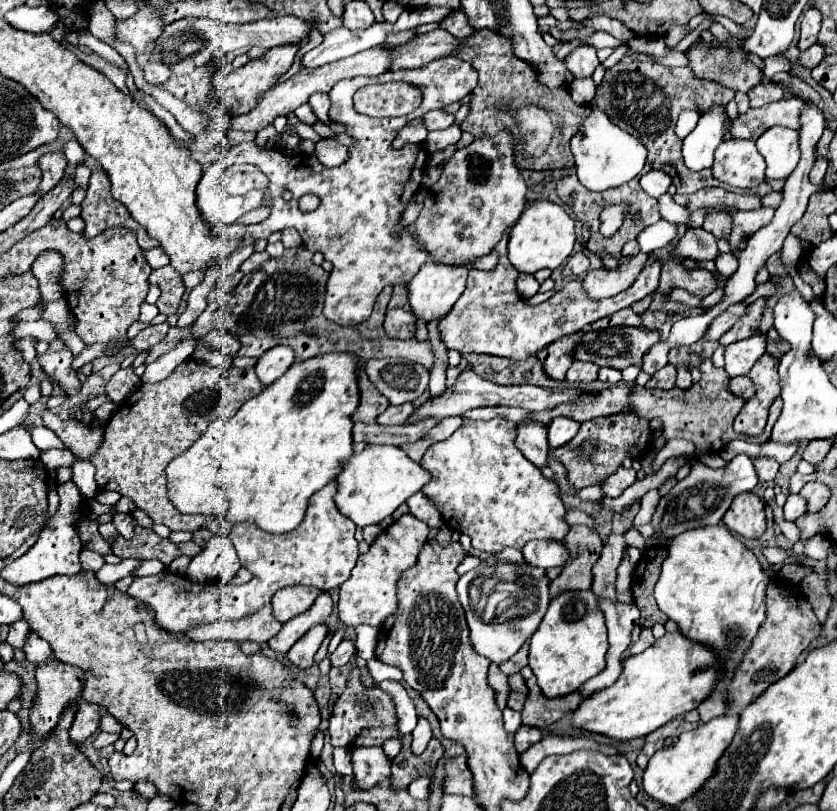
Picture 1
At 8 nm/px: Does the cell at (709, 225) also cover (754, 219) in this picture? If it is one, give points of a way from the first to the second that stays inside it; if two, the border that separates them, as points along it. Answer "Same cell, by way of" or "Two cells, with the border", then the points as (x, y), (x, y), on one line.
Two cells, with the border (706, 214), (716, 213), (717, 211), (720, 211), (728, 213), (732, 217), (731, 233), (729, 235), (729, 238), (727, 239)

